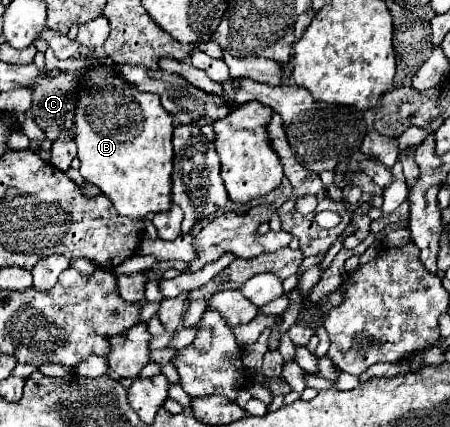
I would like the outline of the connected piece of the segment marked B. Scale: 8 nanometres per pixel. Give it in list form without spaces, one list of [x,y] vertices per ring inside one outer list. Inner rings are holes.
[[[93,66],[85,68],[85,76],[81,78],[81,84],[83,84],[83,94],[79,96],[77,100],[77,110],[75,110],[75,142],[77,142],[77,148],[79,148],[79,154],[77,158],[81,160],[81,176],[85,178],[85,182],[91,182],[95,186],[99,186],[99,190],[113,202],[115,210],[121,214],[121,216],[129,216],[129,218],[135,218],[135,220],[145,220],[149,218],[151,214],[159,214],[159,212],[167,212],[169,206],[171,206],[171,172],[173,172],[173,144],[171,144],[171,138],[173,138],[173,120],[171,116],[163,110],[161,106],[161,100],[155,96],[155,94],[147,94],[147,92],[139,92],[137,88],[125,84],[121,78],[115,78],[115,74],[107,68],[107,66]]]

